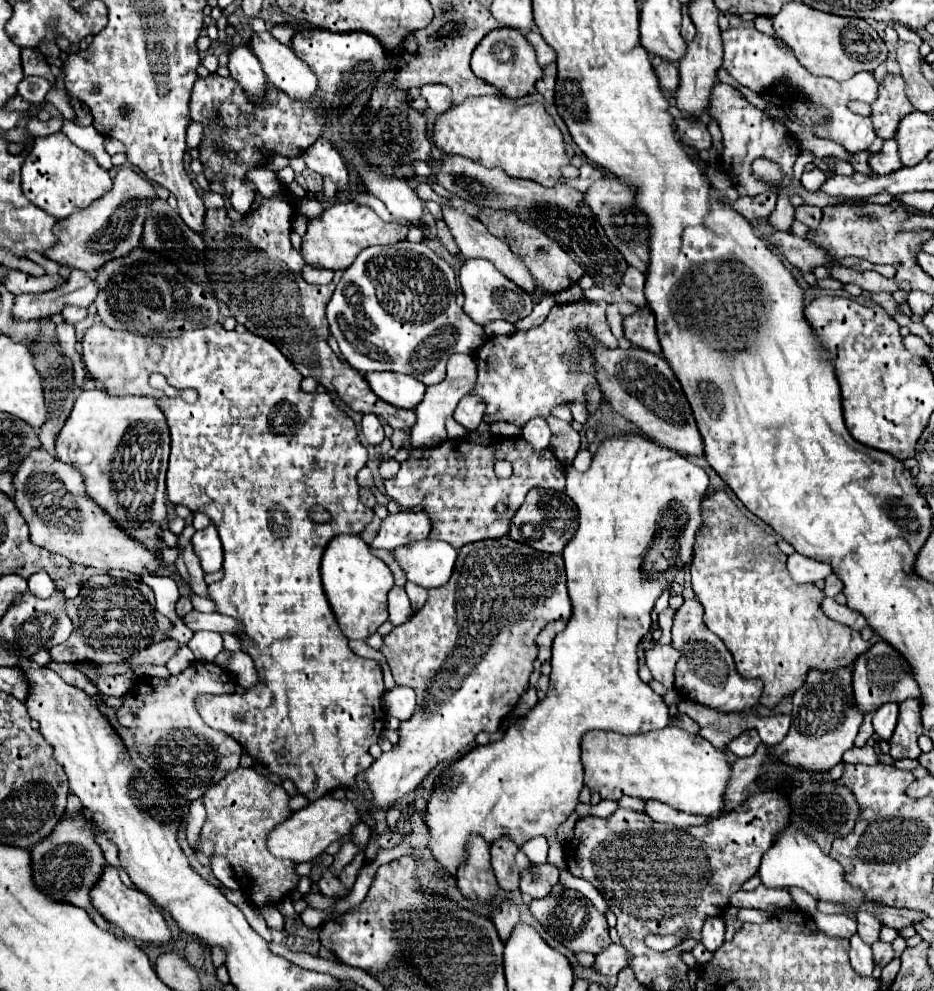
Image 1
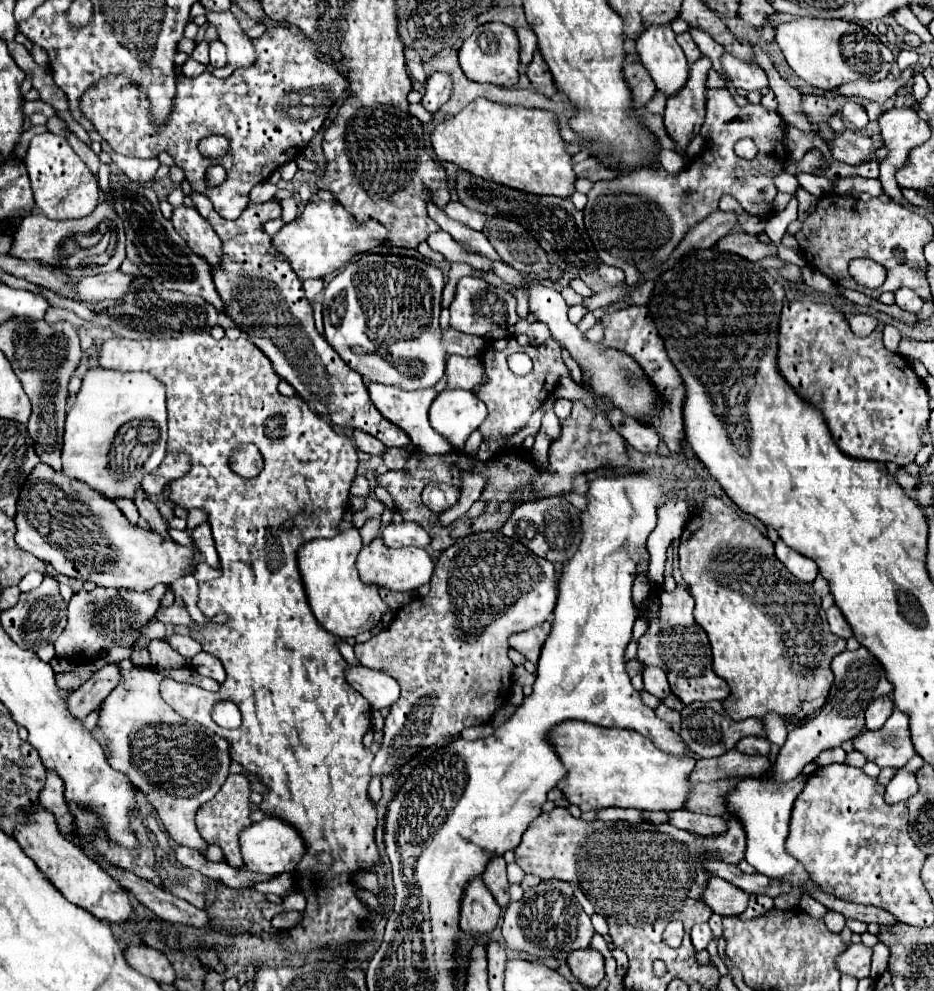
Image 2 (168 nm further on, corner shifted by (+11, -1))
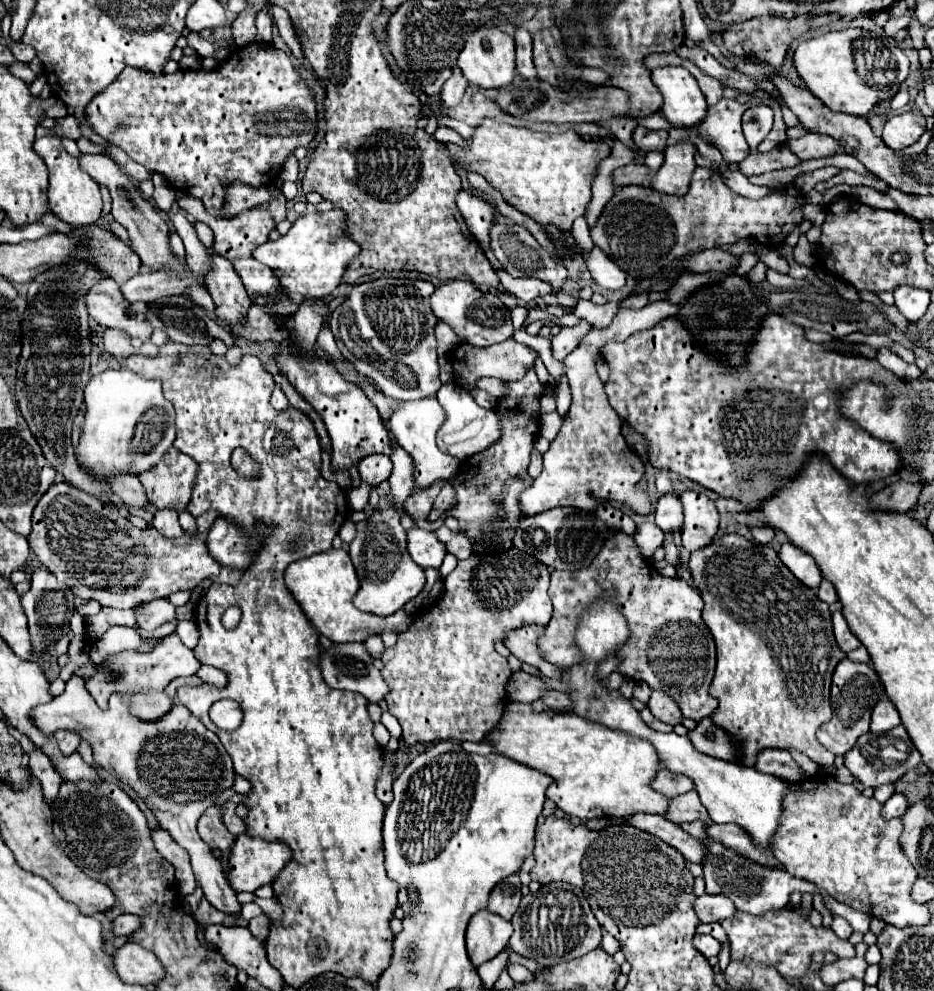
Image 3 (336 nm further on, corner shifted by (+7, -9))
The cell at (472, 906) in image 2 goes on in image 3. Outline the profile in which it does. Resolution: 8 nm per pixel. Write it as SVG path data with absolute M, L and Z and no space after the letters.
M489 909L477 911L467 927L467 953L475 967L493 959L505 949L509 937L513 935L513 925L503 917L491 913Z

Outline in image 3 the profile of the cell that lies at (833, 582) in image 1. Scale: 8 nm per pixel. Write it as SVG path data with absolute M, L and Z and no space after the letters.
M823 579L823 581L821 581L821 585L819 585L819 593L817 593L817 595L819 595L819 599L821 599L821 601L825 601L825 603L829 603L829 605L837 601L835 587L833 587L827 579Z

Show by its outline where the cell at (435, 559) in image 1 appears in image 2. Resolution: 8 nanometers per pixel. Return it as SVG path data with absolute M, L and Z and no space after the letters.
M381 533L369 543L363 545L359 559L357 559L357 569L361 575L361 581L365 585L375 585L383 587L387 591L413 591L425 583L429 583L431 573L433 573L435 561L425 549L415 549L415 547L403 547L403 549L391 549L381 543Z

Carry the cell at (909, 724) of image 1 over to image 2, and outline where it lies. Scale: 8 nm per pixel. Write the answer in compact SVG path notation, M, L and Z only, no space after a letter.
M899 709L893 711L891 719L877 731L863 731L853 739L853 749L863 753L867 761L883 767L899 769L913 755L915 747L909 737L909 719Z

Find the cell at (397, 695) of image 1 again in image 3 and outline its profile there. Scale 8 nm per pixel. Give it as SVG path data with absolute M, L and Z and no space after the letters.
M345 643L345 645L333 645L327 651L321 651L321 673L329 687L333 689L345 689L361 693L367 701L379 703L389 693L389 685L383 681L381 673L373 667L371 655L365 651L363 643Z

